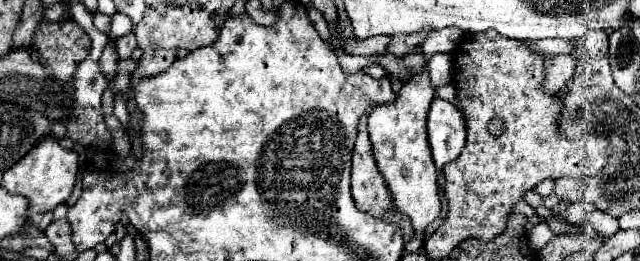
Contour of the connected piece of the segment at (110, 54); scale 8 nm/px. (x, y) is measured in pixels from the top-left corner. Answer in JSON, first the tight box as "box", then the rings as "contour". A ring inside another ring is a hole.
{"box":[99,39,119,77],"contour":[[[109,39],[109,43],[107,43],[105,49],[103,49],[99,67],[101,67],[101,71],[103,71],[107,77],[113,77],[115,71],[117,71],[117,61],[119,61],[119,55],[117,55],[117,49],[115,49],[115,39]]]}

